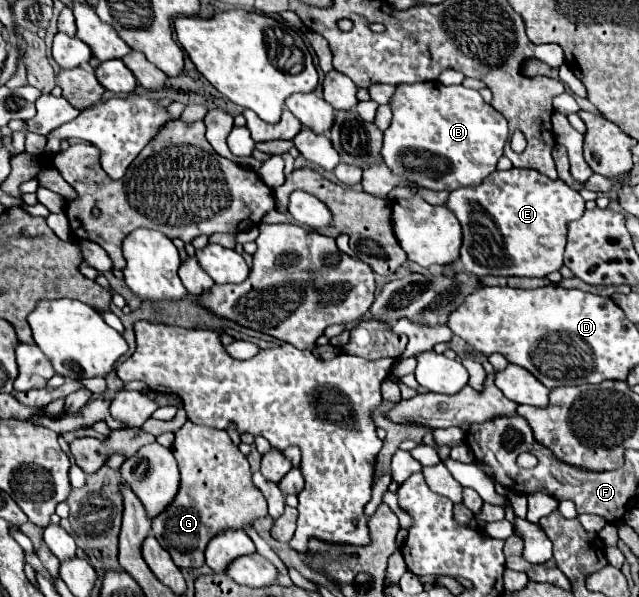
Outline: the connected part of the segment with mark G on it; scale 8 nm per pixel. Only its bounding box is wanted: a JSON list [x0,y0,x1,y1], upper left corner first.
[153,422,267,568]

